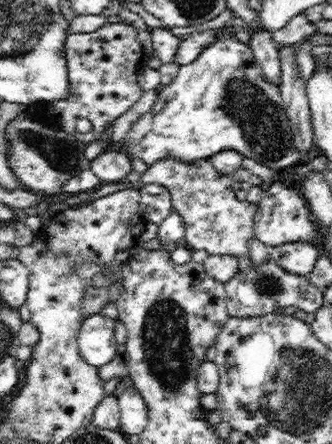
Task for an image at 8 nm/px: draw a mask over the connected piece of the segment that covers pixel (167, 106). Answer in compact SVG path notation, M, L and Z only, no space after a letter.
M229 24L219 31L218 42L202 51L195 61L179 66L177 76L158 93L152 110L140 116L131 126L124 137L128 156L139 158L147 165L160 162L163 158L176 158L193 164L210 159L213 154L223 150L236 150L245 158L261 162L263 166L290 169L300 162L301 154L292 143L291 123L288 122L279 87L266 82L250 46L239 42Z

